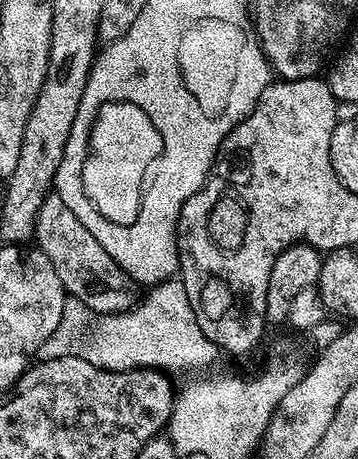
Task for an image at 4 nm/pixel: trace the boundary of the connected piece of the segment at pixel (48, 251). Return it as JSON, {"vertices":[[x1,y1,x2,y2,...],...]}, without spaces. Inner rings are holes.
{"vertices":[[53,191,47,194,41,203,41,211,37,211,35,220,34,244,45,255,49,255,49,263,57,271,57,279,61,279,64,289,70,296,76,297,98,314,126,313,127,310,136,308,135,289,137,283,125,272,93,239,93,231,73,215,73,210,61,200,61,195]]}

